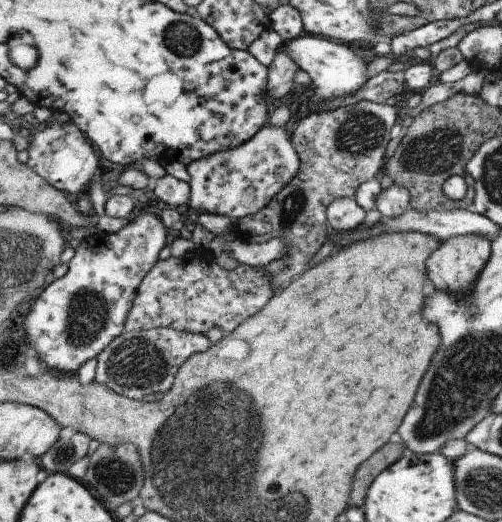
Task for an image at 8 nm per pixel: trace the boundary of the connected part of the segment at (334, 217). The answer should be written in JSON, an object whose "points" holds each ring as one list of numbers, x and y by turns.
{"points":[[341,197,334,201,327,211,327,220,333,231,349,231,360,227,366,221,366,211,352,197]]}

